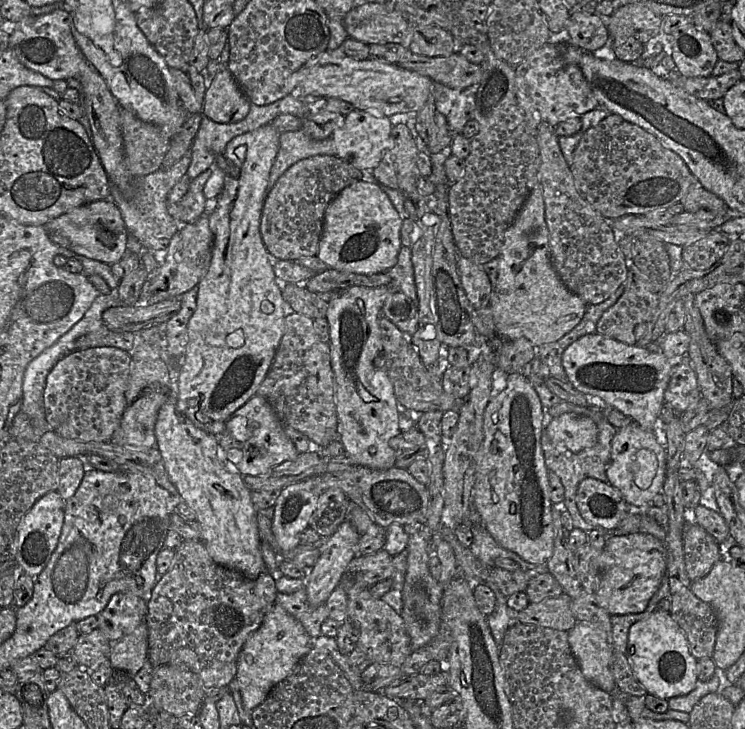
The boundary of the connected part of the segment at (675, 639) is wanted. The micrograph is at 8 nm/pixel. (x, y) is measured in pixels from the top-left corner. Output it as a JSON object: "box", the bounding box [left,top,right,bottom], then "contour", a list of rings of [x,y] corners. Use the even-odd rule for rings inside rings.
{"box":[625,610,698,700],"contour":[[[655,610],[645,619],[633,623],[628,632],[625,656],[634,677],[648,694],[668,700],[691,692],[698,681],[697,660],[692,656],[684,631],[669,612]]]}

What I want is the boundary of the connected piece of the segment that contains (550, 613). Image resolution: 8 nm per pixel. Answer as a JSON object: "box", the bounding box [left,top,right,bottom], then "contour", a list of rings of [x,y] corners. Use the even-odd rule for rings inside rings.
{"box":[512,593,577,632],"contour":[[[564,593],[539,603],[528,603],[520,612],[512,613],[517,623],[532,624],[568,632],[577,623],[570,609],[571,599]]]}

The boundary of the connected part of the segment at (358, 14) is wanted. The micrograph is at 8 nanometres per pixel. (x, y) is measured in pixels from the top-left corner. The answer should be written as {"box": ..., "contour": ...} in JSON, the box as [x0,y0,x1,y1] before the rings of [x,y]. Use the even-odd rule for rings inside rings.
{"box":[343,2,412,47],"contour":[[[369,2],[352,7],[343,23],[348,38],[370,44],[401,43],[408,47],[412,25],[393,6]]]}

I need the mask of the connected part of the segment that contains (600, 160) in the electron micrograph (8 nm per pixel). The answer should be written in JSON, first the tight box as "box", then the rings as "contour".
{"box":[570,114,700,219],"contour":[[[609,114],[586,131],[574,151],[570,171],[579,193],[606,219],[669,209],[700,185],[678,154],[666,148],[653,134],[617,114]]]}

